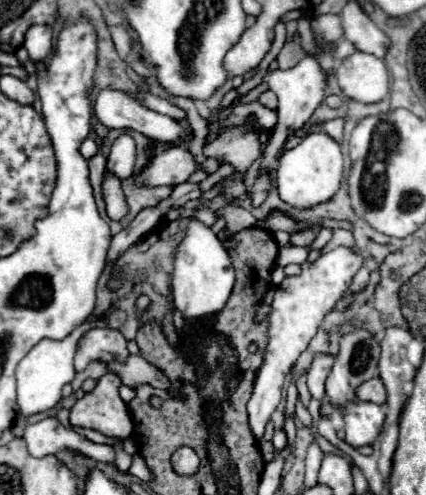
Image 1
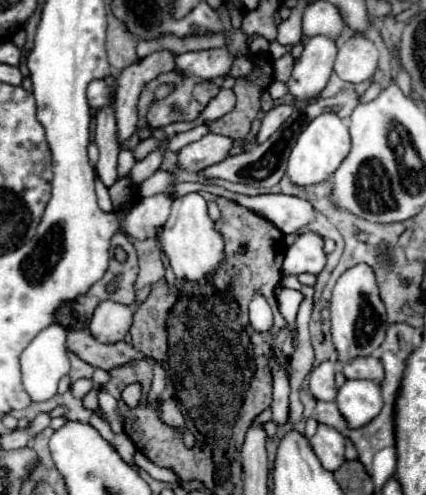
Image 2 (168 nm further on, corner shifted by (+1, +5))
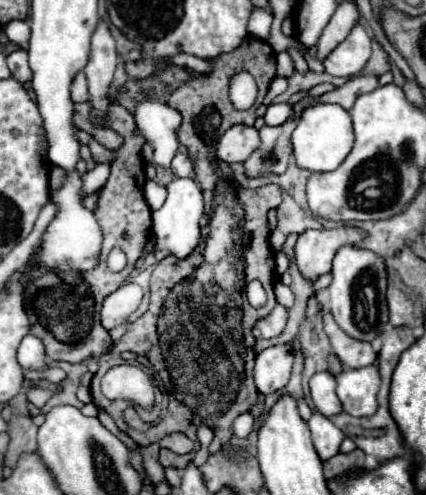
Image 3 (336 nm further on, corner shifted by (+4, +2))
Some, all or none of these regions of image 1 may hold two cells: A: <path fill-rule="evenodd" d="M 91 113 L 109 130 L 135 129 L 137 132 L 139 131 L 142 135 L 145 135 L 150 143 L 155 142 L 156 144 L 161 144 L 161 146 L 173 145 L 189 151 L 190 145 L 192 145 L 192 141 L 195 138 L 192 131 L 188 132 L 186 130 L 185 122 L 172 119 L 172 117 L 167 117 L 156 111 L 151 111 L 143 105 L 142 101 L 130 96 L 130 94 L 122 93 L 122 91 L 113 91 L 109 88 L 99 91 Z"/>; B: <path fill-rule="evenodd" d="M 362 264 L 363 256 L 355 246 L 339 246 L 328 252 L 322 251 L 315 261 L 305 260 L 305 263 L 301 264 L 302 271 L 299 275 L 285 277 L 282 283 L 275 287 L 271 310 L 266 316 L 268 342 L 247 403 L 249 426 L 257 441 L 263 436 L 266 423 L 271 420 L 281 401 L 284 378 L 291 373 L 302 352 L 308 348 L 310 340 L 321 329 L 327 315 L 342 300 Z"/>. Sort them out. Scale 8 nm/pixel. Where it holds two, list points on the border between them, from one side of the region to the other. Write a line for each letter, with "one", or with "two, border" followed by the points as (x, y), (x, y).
A: one
B: one

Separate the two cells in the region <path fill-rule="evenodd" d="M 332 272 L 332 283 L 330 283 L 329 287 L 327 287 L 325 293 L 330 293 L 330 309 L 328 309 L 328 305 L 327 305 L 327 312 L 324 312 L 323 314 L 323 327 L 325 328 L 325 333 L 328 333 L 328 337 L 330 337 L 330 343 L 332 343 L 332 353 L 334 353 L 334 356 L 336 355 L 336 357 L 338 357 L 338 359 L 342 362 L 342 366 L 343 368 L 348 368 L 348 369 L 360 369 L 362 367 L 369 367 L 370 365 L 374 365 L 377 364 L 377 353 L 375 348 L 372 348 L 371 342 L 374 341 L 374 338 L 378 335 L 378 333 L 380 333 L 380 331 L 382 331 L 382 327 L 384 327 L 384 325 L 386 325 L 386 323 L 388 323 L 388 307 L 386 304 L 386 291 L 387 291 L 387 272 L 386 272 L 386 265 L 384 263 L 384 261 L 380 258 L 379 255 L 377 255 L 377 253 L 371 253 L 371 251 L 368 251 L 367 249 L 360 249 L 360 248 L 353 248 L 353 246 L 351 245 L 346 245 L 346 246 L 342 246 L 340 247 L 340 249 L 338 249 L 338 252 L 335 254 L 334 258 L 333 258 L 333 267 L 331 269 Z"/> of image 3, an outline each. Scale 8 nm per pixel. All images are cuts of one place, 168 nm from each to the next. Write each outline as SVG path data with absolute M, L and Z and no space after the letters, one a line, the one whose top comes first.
M346 245L340 247L335 254L331 272L332 283L325 291L325 293L330 293L330 309L328 309L327 305L327 312L333 315L334 321L342 329L342 332L346 333L346 336L352 337L355 341L371 343L389 320L385 296L387 291L387 272L384 261L377 253Z
M328 312L323 314L323 327L330 337L332 353L342 362L343 368L360 369L377 364L377 353L371 343L355 341L336 324L333 315Z

